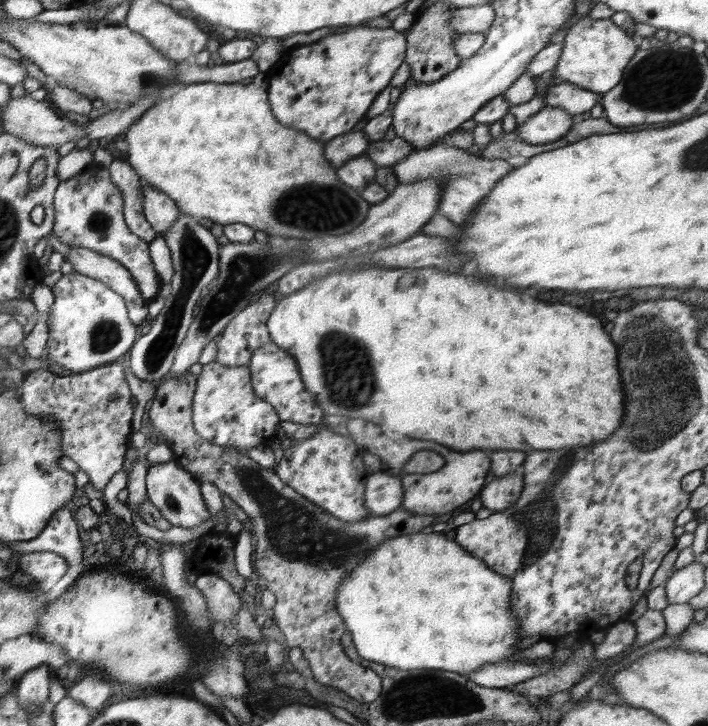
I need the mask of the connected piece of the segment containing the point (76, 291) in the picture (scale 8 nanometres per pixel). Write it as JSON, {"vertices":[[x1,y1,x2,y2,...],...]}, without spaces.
{"vertices":[[75,271,63,274,51,290,55,299,50,319,44,319,49,328,45,354,56,361,56,369,84,372,125,359,136,342,136,326,130,322,120,294,102,281]]}

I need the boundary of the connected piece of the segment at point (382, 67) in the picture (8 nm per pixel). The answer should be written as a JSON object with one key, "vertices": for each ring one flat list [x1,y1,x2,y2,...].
{"vertices":[[362,25,342,34,326,36,308,46,283,52,266,72,270,110,280,124,301,131,308,137,326,144,336,136,348,133,366,116,378,94,390,85,392,77,405,60,406,49,407,37,392,27,378,28]]}

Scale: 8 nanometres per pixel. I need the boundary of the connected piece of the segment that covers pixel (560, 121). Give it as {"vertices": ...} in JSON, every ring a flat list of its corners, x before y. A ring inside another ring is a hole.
{"vertices":[[546,106,526,122,517,124,516,136,529,144,545,144,556,141,572,129,577,118,558,108]]}

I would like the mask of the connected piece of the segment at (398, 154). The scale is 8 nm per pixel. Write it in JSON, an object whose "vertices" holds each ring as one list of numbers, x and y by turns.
{"vertices":[[396,136,390,142,371,142,364,154,378,167,390,167,398,164,405,156,411,155,415,148,410,143]]}

